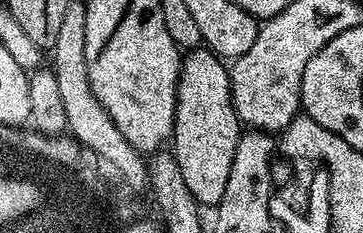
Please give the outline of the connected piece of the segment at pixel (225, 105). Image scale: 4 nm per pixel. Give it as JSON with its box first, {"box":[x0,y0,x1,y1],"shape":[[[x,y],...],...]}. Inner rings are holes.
{"box":[172,49,239,208],"shape":[[[209,49],[187,50],[178,78],[172,154],[180,165],[180,173],[184,173],[188,193],[192,193],[203,208],[213,208],[224,197],[224,185],[228,185],[228,173],[232,173],[232,157],[236,157],[239,134],[227,64]]]}

